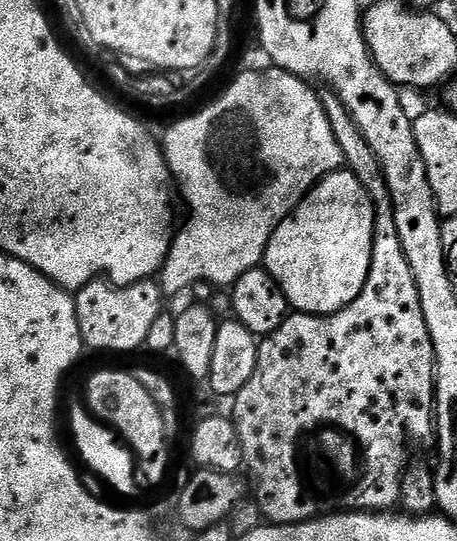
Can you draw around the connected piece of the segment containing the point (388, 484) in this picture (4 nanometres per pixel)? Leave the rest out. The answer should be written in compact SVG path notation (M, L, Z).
M326 87L320 88L318 95L321 107L329 119L329 127L333 127L333 139L337 139L337 147L341 147L343 152L345 168L353 175L357 175L357 179L371 194L371 202L375 205L373 255L371 256L369 275L365 279L365 287L361 291L361 295L357 295L357 299L353 299L353 303L349 303L344 309L337 310L336 313L300 313L295 311L288 315L281 323L281 327L277 327L277 331L273 331L259 341L257 367L253 367L253 375L249 378L249 383L245 383L245 387L241 387L241 391L234 394L233 420L237 435L241 439L243 465L251 472L251 481L255 484L253 501L259 506L264 518L277 525L296 525L302 521L312 521L314 517L325 517L329 513L340 511L378 513L394 510L399 505L399 484L408 468L407 456L410 455L411 448L421 444L422 441L434 442L437 437L433 339L429 335L429 327L425 327L425 313L421 311L417 283L413 279L409 259L405 259L405 251L401 247L401 239L397 235L395 210L391 208L391 196L383 178L383 168L373 147L369 147L369 139L365 139L365 135L361 135L361 127L357 127L357 123L351 118L345 103L341 103L339 96L332 89Z

